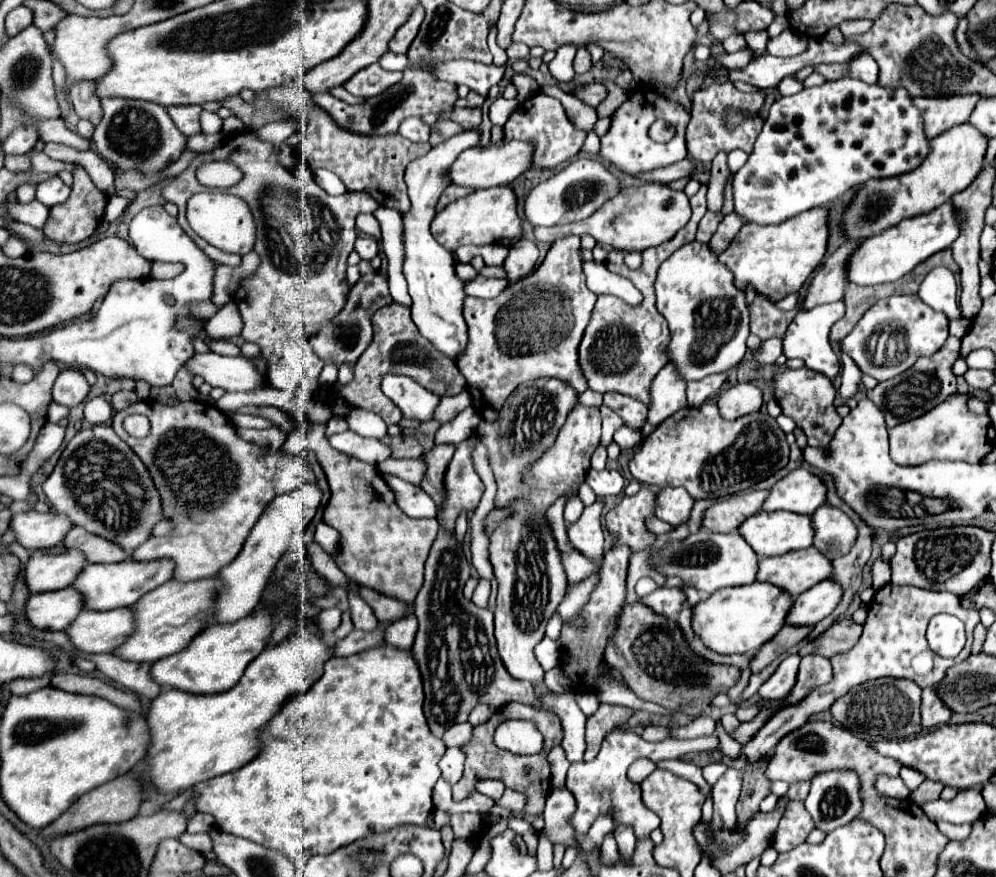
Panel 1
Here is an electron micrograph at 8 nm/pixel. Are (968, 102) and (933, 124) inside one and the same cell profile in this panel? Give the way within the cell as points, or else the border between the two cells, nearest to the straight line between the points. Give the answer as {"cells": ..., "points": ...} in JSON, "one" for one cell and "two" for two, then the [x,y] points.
{"cells":"one","points":[[938,119]]}

